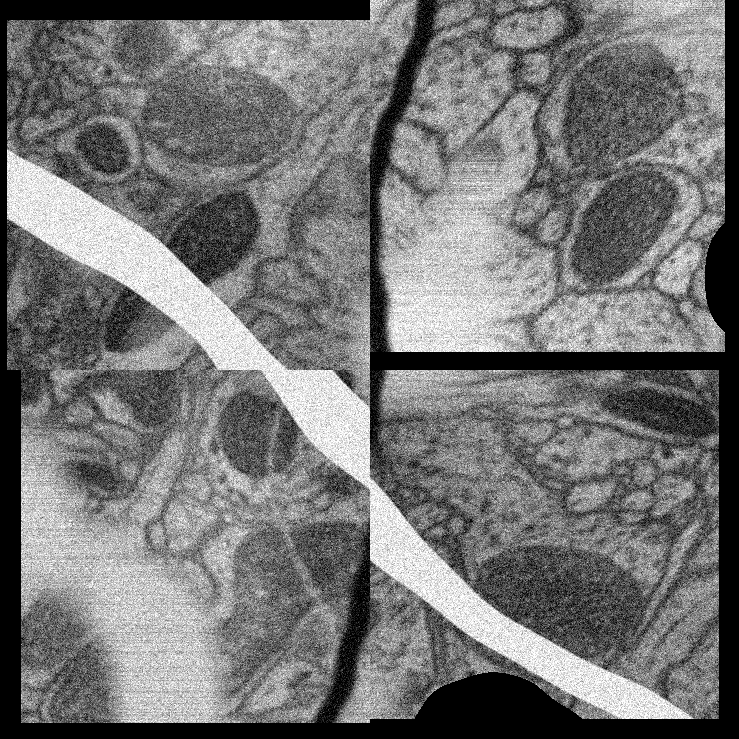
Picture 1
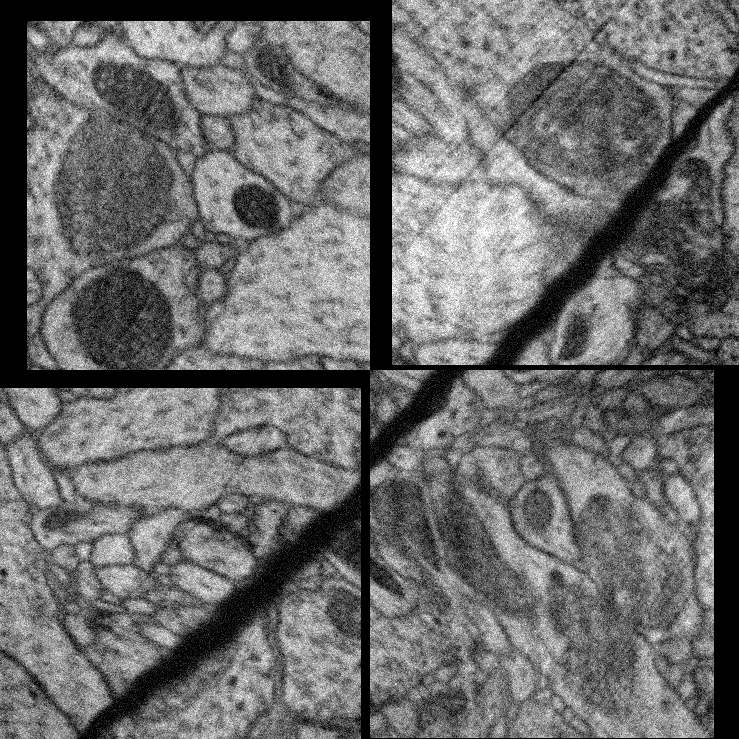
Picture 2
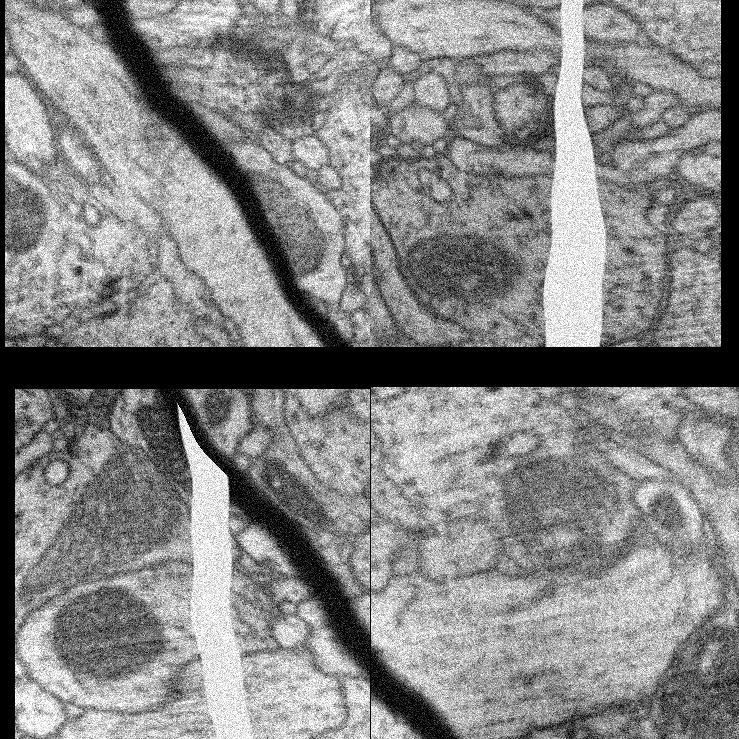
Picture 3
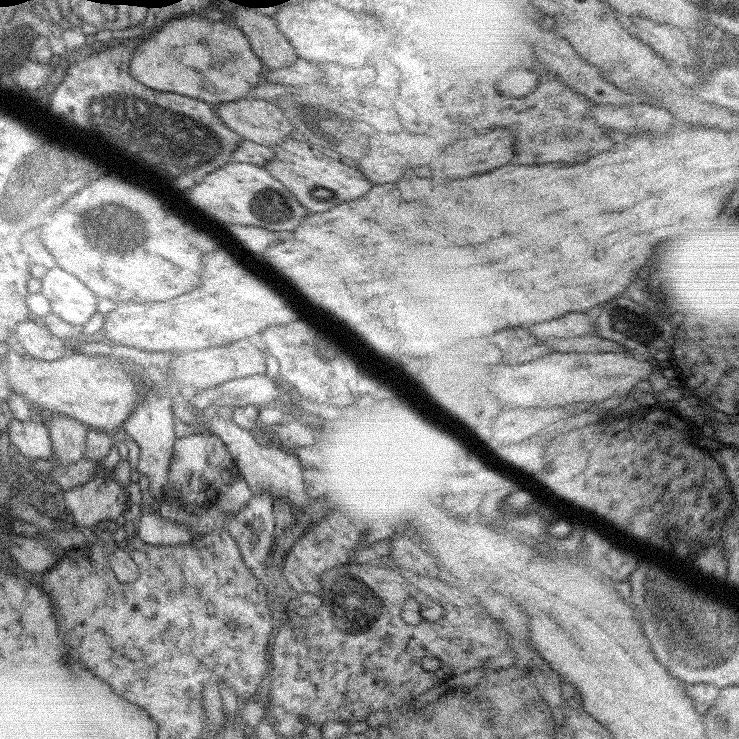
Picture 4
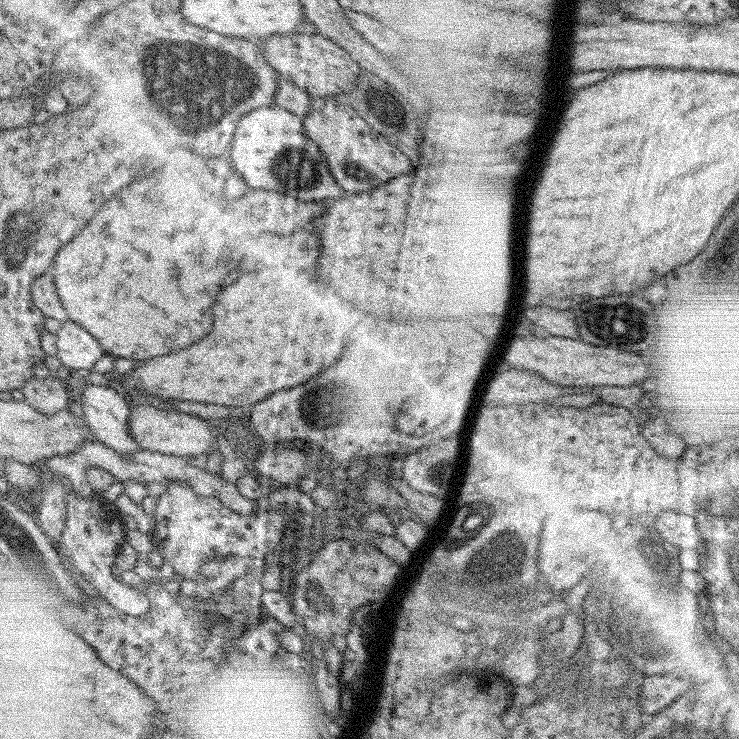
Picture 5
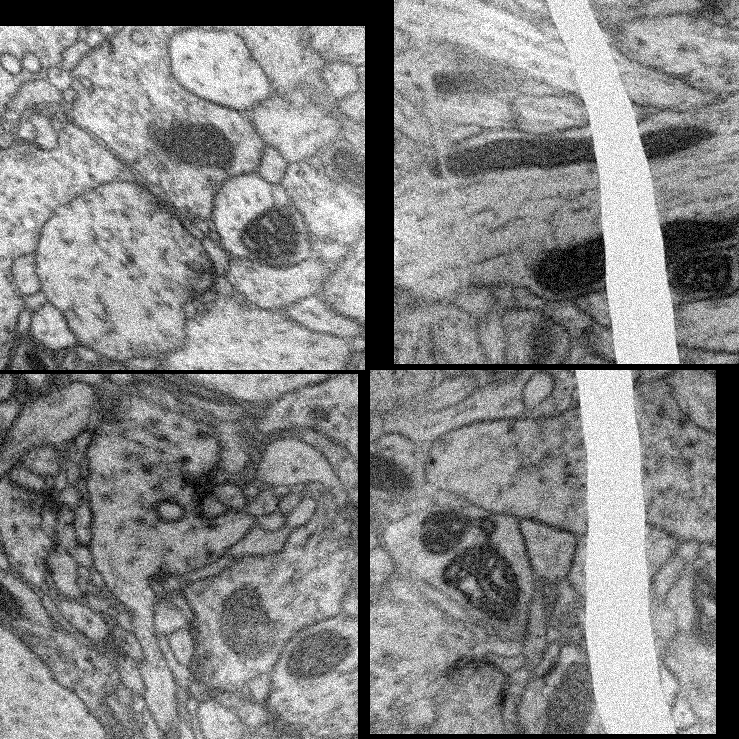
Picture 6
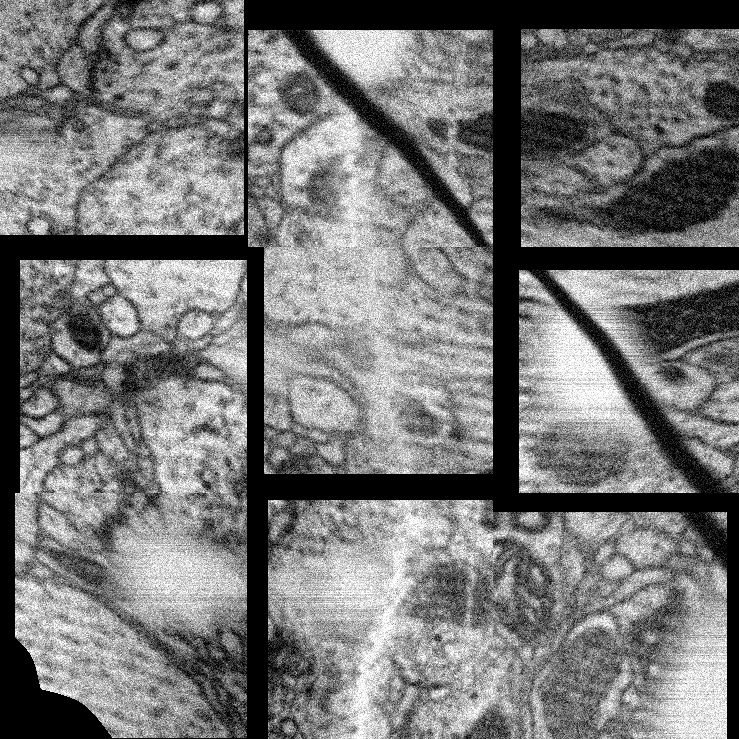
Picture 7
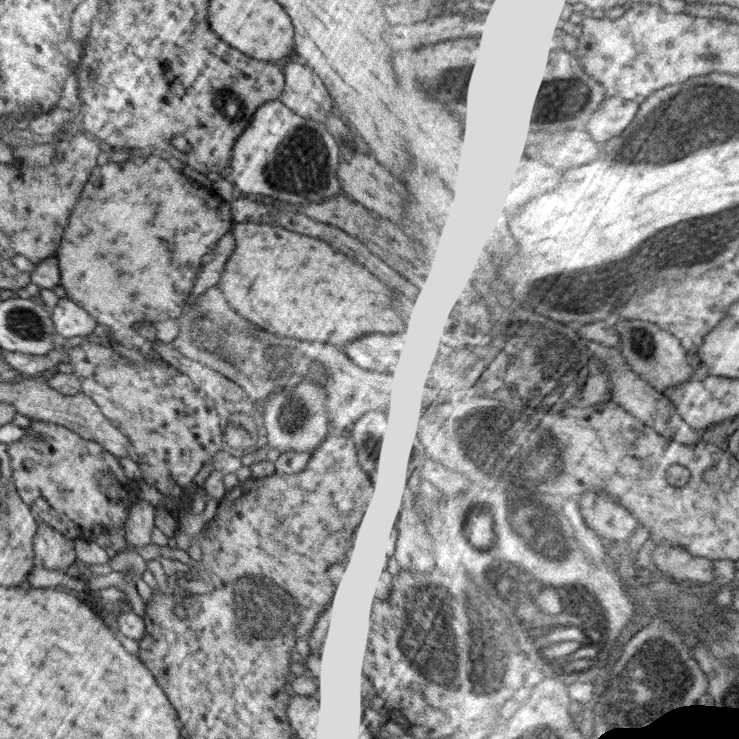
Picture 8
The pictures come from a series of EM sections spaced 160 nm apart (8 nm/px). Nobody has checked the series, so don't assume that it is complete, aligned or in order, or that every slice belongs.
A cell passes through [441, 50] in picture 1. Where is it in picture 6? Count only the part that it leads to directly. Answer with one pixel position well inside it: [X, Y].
[333, 220]

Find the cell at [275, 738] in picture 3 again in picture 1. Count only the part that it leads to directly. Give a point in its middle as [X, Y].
[581, 335]

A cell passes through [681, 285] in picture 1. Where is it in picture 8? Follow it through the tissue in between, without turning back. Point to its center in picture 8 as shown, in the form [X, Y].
[70, 321]

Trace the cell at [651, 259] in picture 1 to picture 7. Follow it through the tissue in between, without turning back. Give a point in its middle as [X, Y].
[154, 222]

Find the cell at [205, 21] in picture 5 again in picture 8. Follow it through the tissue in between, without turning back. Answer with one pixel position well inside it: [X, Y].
[248, 21]

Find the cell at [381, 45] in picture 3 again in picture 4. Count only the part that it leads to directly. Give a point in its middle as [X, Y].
[68, 437]

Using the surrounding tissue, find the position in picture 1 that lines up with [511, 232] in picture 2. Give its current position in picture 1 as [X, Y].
[304, 212]

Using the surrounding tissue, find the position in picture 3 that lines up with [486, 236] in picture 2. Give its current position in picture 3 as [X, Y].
[469, 641]

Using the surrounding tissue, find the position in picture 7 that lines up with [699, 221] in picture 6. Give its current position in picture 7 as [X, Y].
[716, 301]

